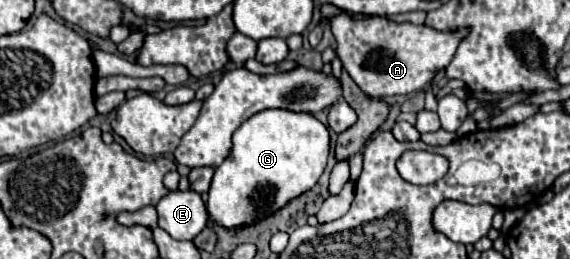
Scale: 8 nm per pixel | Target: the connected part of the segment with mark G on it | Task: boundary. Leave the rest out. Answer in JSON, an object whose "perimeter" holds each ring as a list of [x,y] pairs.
{"perimeter":[[[262,110],[236,130],[232,144],[230,156],[214,172],[206,210],[212,224],[236,232],[276,214],[318,184],[328,164],[330,132],[312,114]]]}

